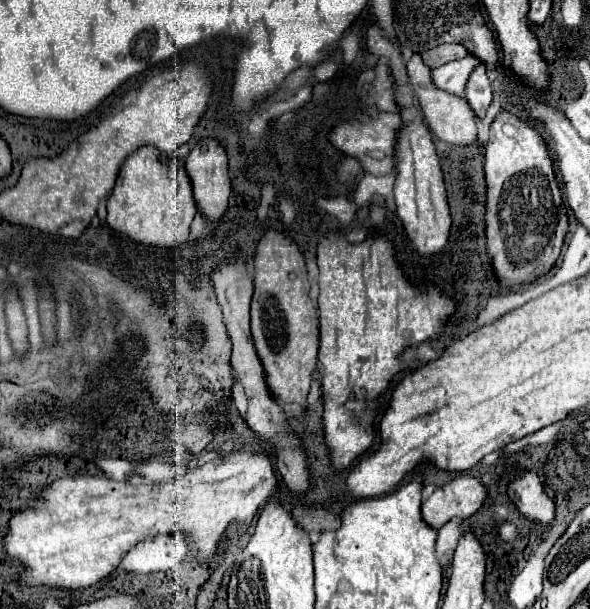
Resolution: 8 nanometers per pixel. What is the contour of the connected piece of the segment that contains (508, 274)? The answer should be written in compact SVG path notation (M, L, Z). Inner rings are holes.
M500 112L490 126L484 170L488 184L486 240L494 270L504 286L534 282L550 272L568 232L562 192L542 136L528 122ZM504 126L512 126L514 136L508 136Z

